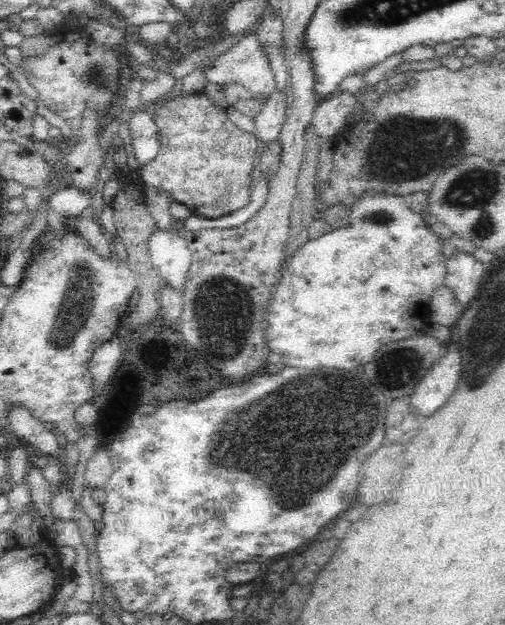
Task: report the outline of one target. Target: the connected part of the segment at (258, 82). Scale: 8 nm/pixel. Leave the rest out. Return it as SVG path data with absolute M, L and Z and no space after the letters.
M259 16L256 23L252 25L252 31L247 36L240 39L231 49L219 55L219 59L215 61L216 65L207 70L205 73L205 82L215 84L231 84L236 83L243 85L248 91L254 93L257 98L268 97L276 89L276 80L271 63L269 63L267 53L263 50L263 46L257 38L257 31L263 22Z

